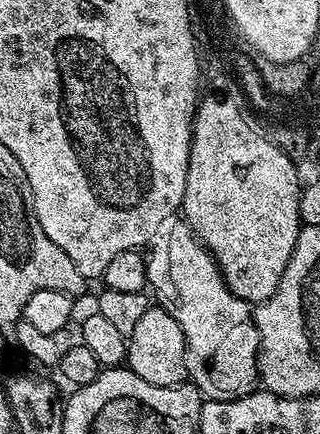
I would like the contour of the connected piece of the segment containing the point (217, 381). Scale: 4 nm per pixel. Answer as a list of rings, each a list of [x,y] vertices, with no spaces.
[[[178,215],[165,218],[165,222],[157,226],[157,234],[146,249],[145,259],[147,283],[154,303],[164,308],[177,321],[177,326],[181,326],[181,334],[187,347],[187,375],[190,383],[208,400],[236,400],[256,391],[260,383],[259,331],[255,325],[252,305],[237,298],[237,294],[229,290],[219,269],[219,263],[186,219]]]

